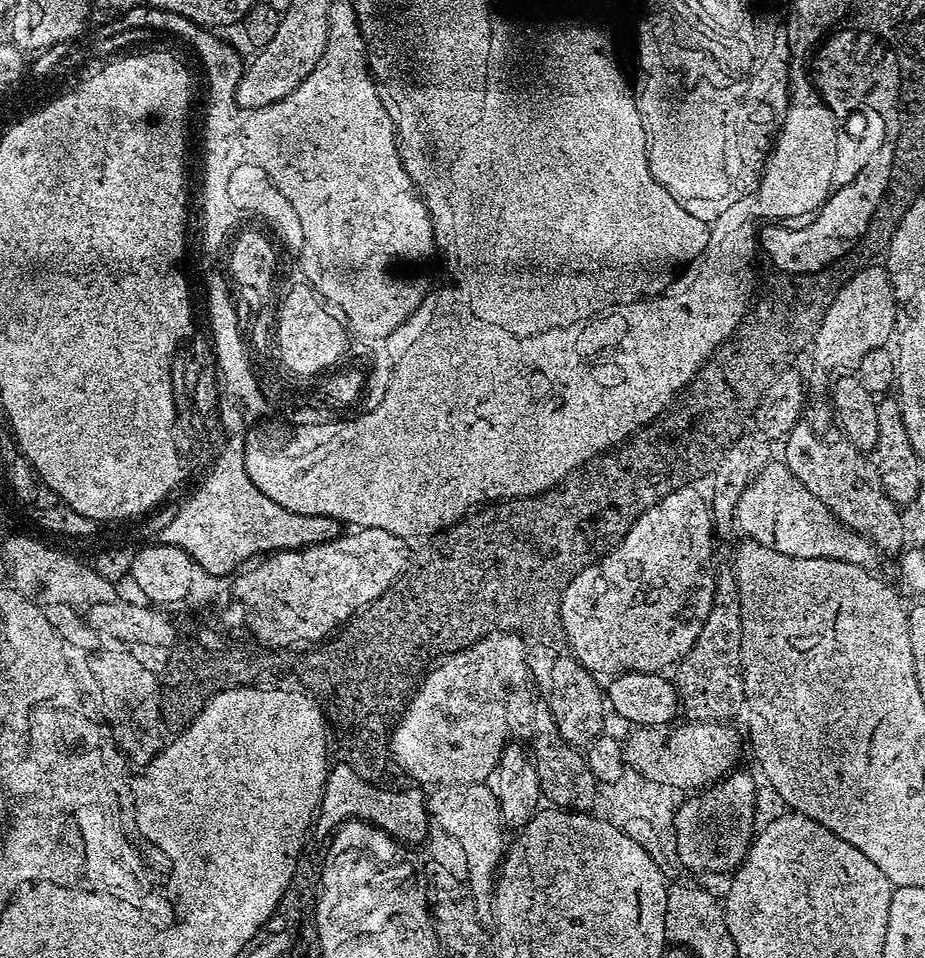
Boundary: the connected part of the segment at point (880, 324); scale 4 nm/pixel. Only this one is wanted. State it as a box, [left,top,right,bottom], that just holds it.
[810,267,896,373]

